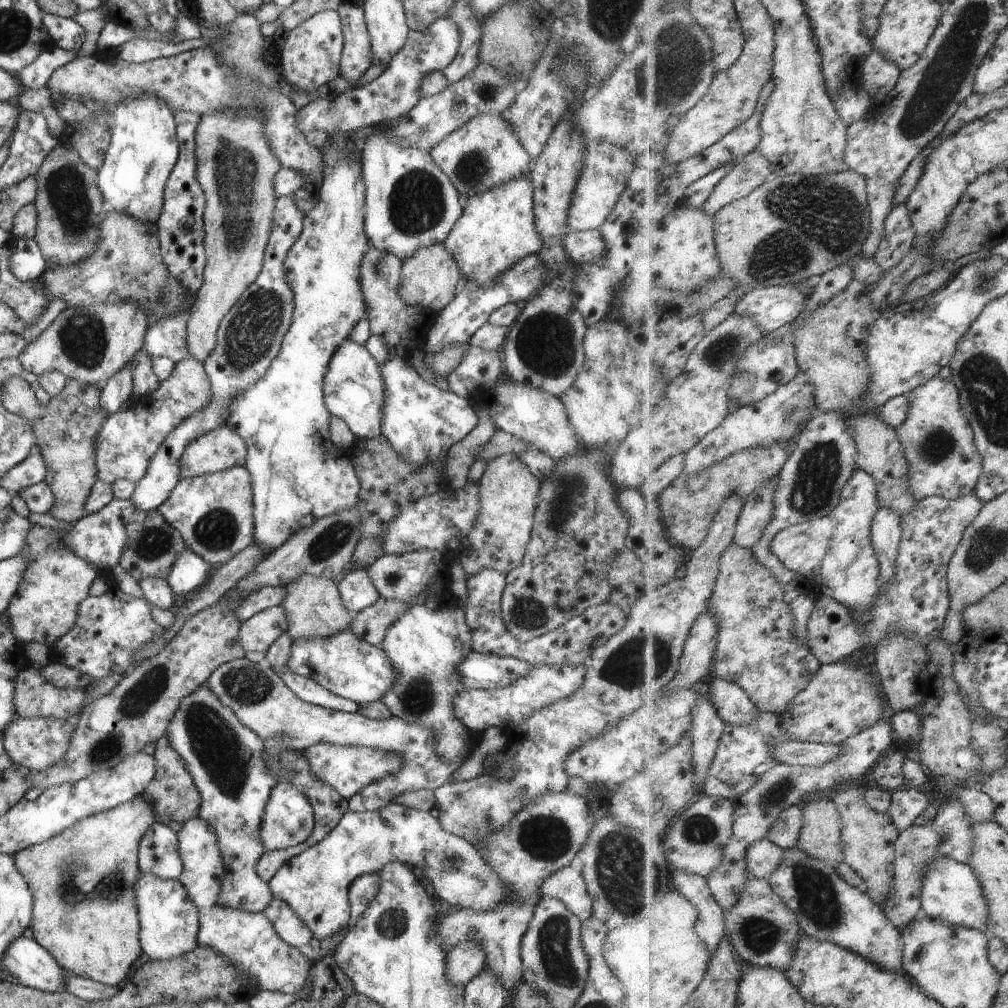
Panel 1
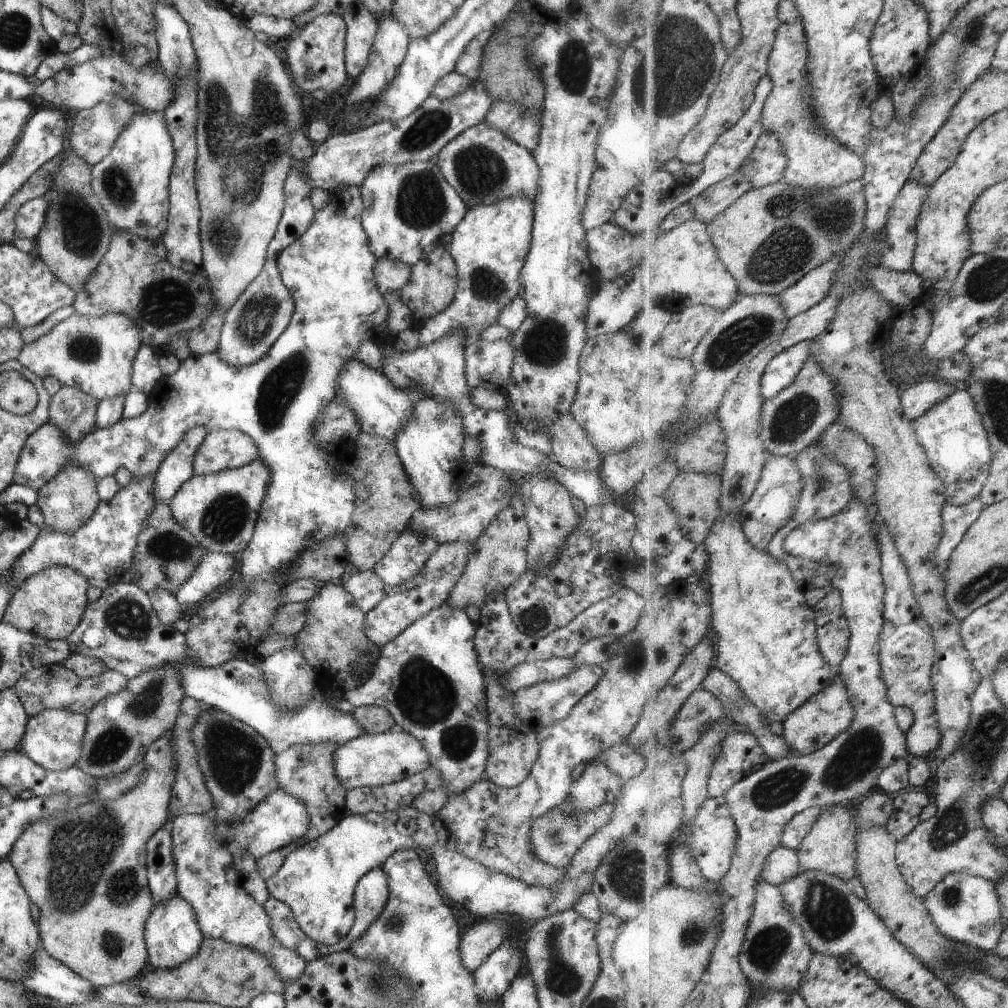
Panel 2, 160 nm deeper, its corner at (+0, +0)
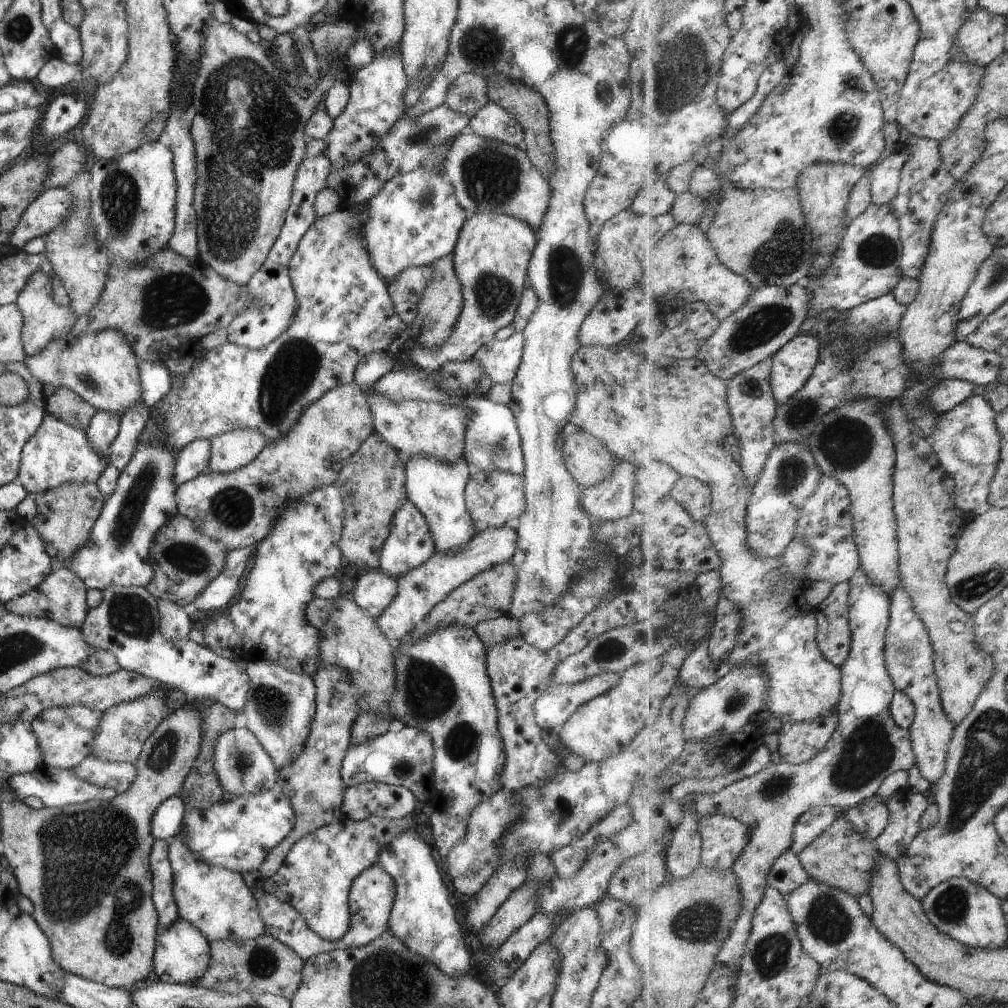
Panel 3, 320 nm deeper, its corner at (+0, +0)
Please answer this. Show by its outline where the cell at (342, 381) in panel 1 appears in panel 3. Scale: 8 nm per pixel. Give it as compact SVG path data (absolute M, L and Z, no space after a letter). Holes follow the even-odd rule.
M370 388L364 390L372 416L372 427L381 438L397 452L405 456L432 456L438 461L451 463L463 456L464 432L468 421L468 412L457 405L426 403L425 401L399 401L394 403L387 397L373 393Z

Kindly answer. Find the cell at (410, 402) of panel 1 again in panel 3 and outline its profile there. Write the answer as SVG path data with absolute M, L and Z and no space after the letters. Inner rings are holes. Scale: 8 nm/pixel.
M413 455L404 464L406 498L425 517L437 553L454 554L477 533L464 503L464 486L471 471L463 456L447 463L432 456Z

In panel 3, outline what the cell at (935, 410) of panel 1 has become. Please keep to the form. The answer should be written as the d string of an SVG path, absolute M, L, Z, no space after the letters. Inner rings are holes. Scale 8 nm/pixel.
M983 394L970 396L963 404L939 416L934 435L934 457L955 482L953 495L957 506L972 513L979 506L991 508L990 488L1002 459L1003 439L990 401Z

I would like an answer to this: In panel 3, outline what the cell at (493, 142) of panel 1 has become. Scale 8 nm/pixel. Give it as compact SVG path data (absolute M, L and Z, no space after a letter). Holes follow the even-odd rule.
M465 130L450 142L440 172L441 178L453 187L457 204L466 212L467 219L479 213L507 215L526 222L536 238L548 207L550 190L521 146L514 147Z

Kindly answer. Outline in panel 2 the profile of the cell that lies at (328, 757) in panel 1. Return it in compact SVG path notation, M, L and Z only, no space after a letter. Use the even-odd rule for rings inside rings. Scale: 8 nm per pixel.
M405 731L369 734L367 732L345 741L333 751L336 779L345 791L355 787L378 787L414 775L426 769L428 754L414 736Z

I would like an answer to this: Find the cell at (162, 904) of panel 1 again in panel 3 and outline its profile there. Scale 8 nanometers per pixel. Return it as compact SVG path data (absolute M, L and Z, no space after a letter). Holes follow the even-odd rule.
M178 918L156 936L151 968L164 983L193 983L207 970L210 963L209 949L208 940L197 928Z

